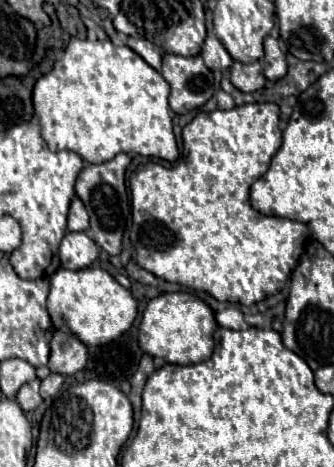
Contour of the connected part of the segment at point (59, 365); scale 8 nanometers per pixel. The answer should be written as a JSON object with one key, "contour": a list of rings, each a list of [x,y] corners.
{"contour":[[[55,330],[49,348],[51,348],[51,352],[49,352],[47,366],[51,372],[65,376],[65,374],[75,374],[75,372],[85,368],[87,348],[73,334]]]}

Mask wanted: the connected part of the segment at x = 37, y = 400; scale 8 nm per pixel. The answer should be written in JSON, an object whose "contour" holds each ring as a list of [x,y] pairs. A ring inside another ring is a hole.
{"contour":[[[23,384],[23,386],[19,388],[19,392],[17,392],[17,402],[19,402],[19,406],[21,406],[25,412],[29,412],[29,410],[35,410],[35,408],[41,404],[41,396],[39,396],[39,392],[35,392],[29,384]]]}

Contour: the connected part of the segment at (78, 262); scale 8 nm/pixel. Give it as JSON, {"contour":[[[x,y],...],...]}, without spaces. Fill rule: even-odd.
{"contour":[[[67,232],[59,245],[59,258],[63,268],[81,270],[93,264],[99,256],[99,246],[85,232]]]}

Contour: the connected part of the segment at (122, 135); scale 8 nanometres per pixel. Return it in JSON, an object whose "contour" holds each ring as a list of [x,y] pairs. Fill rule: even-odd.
{"contour":[[[71,38],[63,58],[57,60],[53,70],[41,76],[33,88],[34,113],[41,122],[41,132],[49,148],[53,152],[57,150],[77,152],[89,164],[107,162],[115,158],[119,152],[161,158],[170,163],[178,161],[179,148],[171,128],[168,98],[167,80],[129,46],[117,46],[111,40],[91,42]]]}

